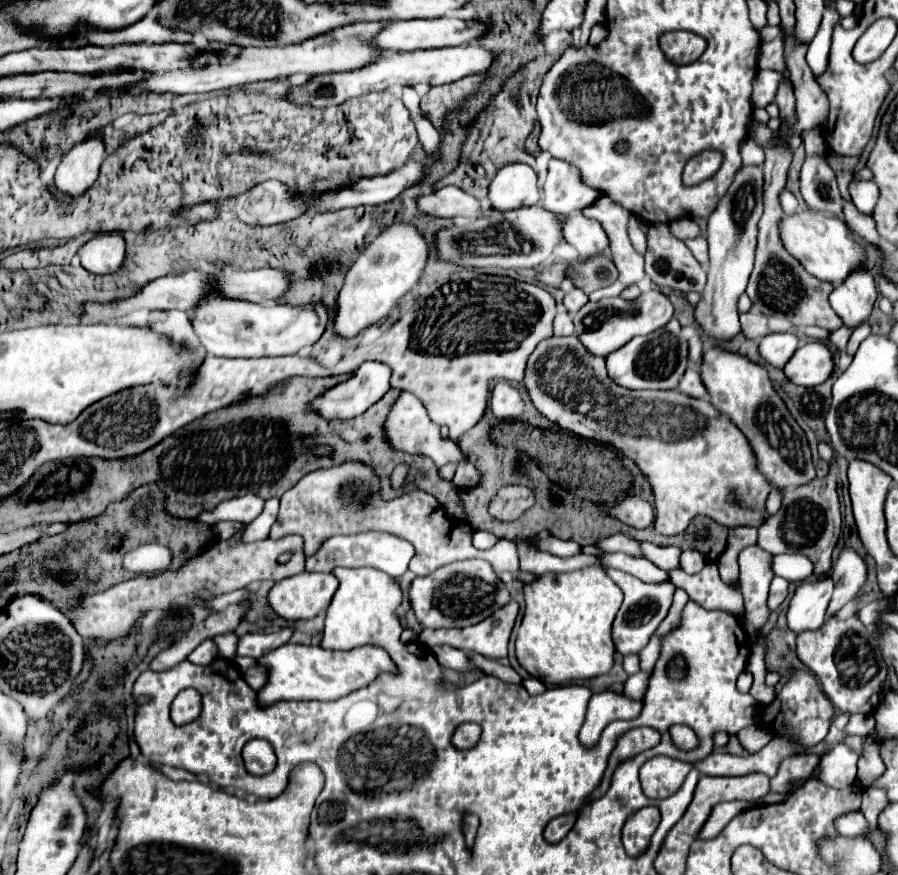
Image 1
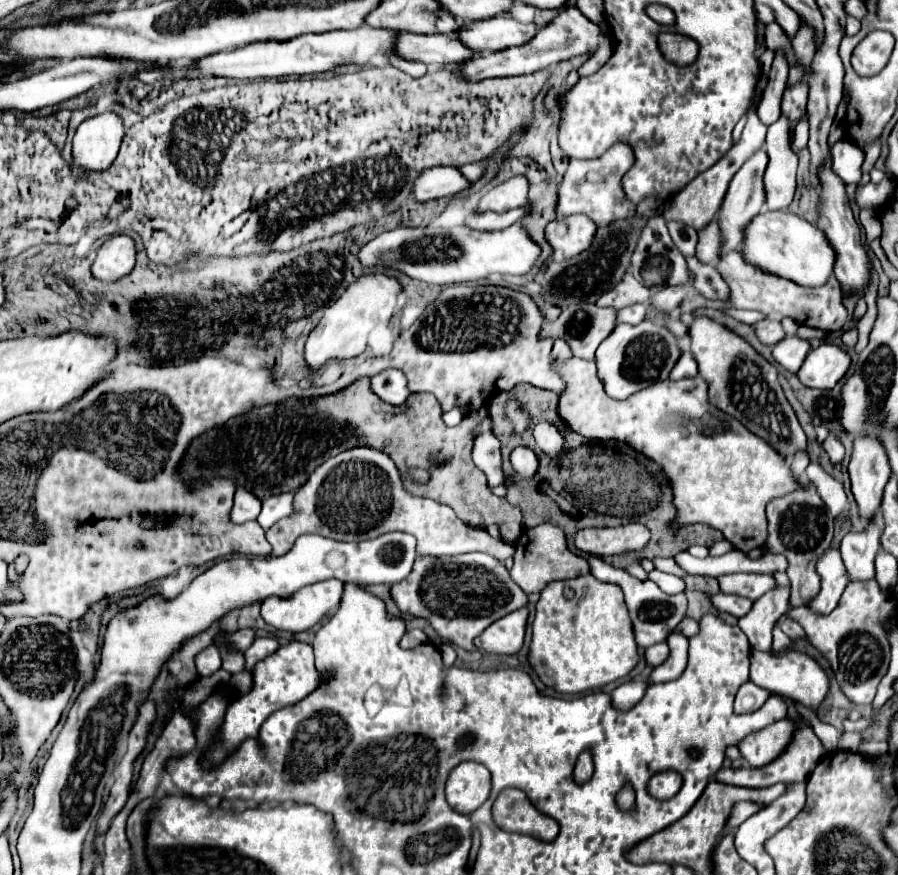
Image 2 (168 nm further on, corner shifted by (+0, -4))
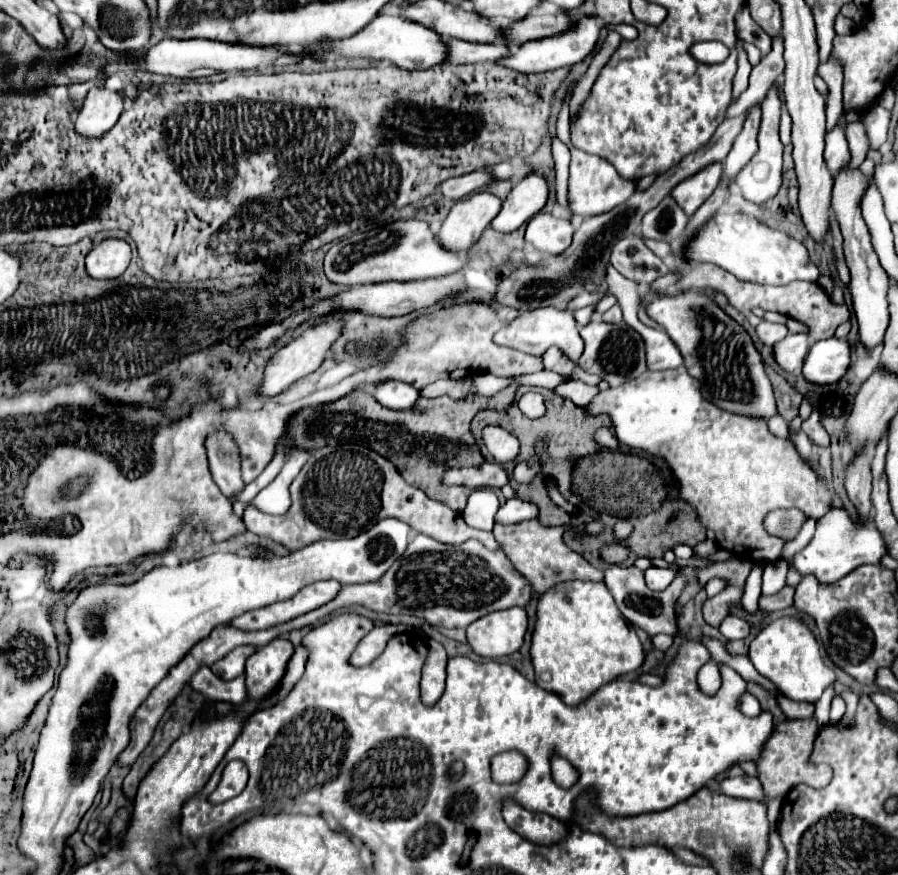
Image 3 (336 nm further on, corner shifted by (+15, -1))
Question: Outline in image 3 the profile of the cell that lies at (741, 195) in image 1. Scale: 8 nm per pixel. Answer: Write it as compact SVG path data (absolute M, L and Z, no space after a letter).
M759 104L753 106L749 110L749 116L745 118L743 130L739 132L739 136L735 138L735 144L731 148L731 152L725 158L725 170L723 176L727 180L731 180L731 186L735 184L735 176L739 174L739 170L753 158L753 154L757 152L757 128L761 122L761 108Z

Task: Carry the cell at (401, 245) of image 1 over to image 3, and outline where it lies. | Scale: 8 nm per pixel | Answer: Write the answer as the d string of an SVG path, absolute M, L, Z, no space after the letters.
M331 316L331 318L325 318L323 322L319 322L313 330L307 330L299 338L291 340L285 348L277 350L275 356L265 366L263 380L259 384L259 394L265 396L265 398L273 398L273 396L285 392L291 384L295 384L303 376L307 376L313 370L317 370L321 366L321 362L325 360L325 356L327 356L327 352L329 352L329 348L333 344L333 340L339 336L339 330L341 330L341 322L335 316Z

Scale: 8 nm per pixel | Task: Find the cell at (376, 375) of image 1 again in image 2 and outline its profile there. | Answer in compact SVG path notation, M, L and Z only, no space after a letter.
M398 369L380 371L370 379L370 383L372 383L372 391L384 403L390 403L390 405L402 405L406 401L406 397L410 395L410 391L406 387L406 377Z

